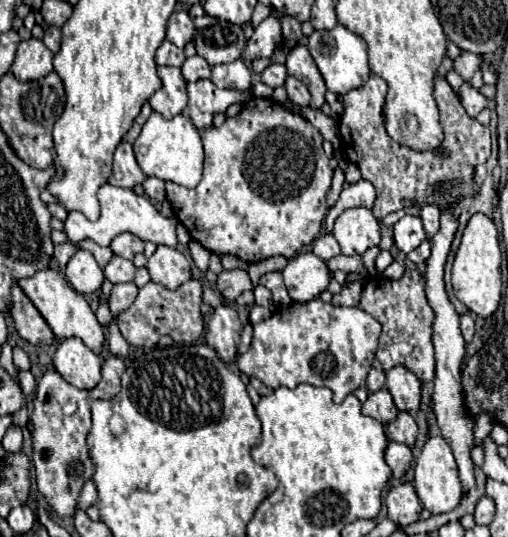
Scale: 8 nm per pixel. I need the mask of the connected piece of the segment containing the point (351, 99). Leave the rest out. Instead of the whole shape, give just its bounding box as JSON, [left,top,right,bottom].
[340,73,491,221]

